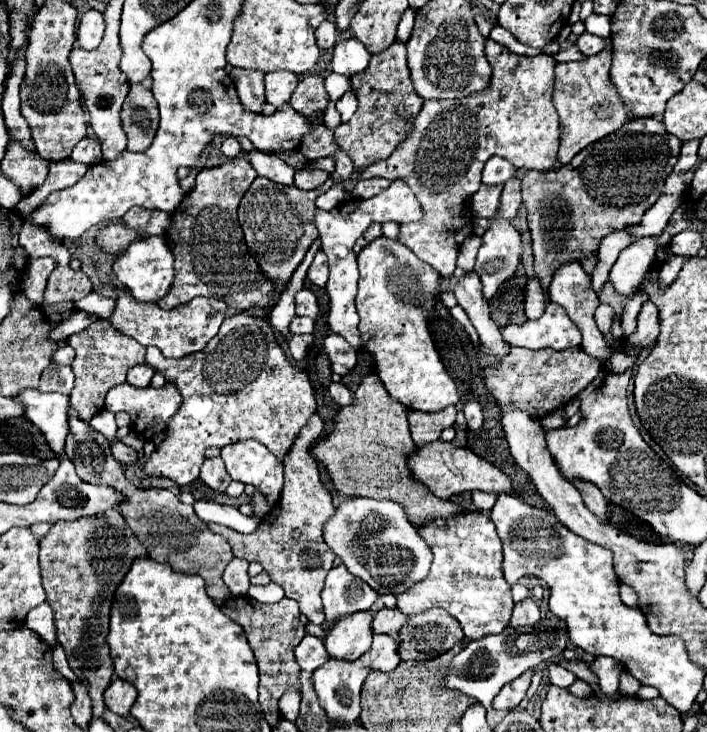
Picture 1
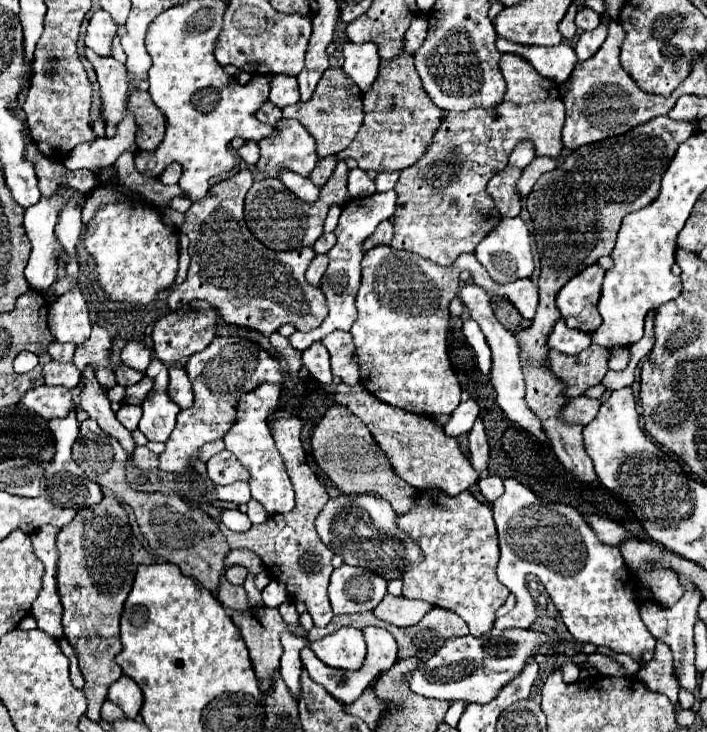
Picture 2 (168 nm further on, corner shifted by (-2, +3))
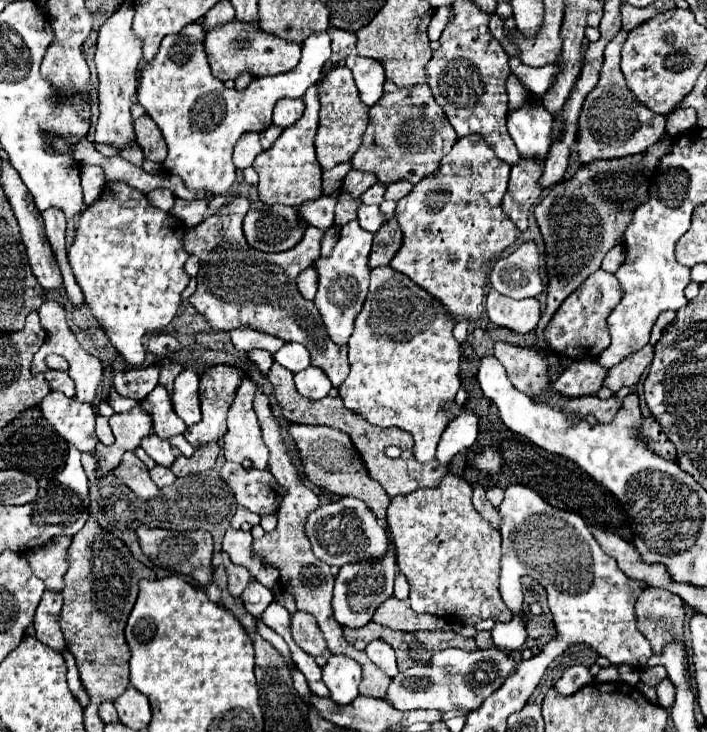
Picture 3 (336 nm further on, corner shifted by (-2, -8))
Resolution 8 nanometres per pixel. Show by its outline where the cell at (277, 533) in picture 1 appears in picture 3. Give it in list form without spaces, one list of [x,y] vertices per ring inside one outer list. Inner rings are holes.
[[[257,391],[255,399],[253,399],[253,409],[255,409],[255,415],[257,415],[257,421],[259,421],[259,427],[261,427],[261,433],[263,433],[263,443],[267,445],[269,449],[269,471],[275,475],[277,483],[281,483],[285,489],[287,489],[287,495],[281,503],[281,511],[279,511],[279,517],[277,517],[277,527],[271,531],[271,533],[265,533],[261,539],[255,539],[253,541],[253,551],[261,557],[265,557],[269,563],[273,563],[273,567],[277,567],[281,571],[281,589],[289,591],[295,601],[297,601],[297,609],[299,611],[307,611],[311,613],[315,619],[317,619],[317,625],[319,629],[323,631],[325,635],[325,641],[327,641],[327,647],[331,653],[337,653],[337,655],[345,655],[345,657],[351,657],[355,659],[361,669],[363,669],[363,681],[361,681],[361,687],[359,687],[359,693],[365,695],[365,697],[379,697],[383,699],[385,693],[387,693],[387,687],[389,687],[389,677],[375,665],[369,661],[369,657],[365,655],[365,651],[357,651],[345,637],[343,637],[343,627],[335,621],[333,617],[333,611],[331,611],[331,597],[333,597],[333,575],[329,573],[329,565],[321,563],[321,559],[317,559],[307,543],[307,537],[303,535],[303,527],[305,527],[305,519],[307,515],[319,505],[319,499],[317,495],[305,487],[297,475],[297,469],[293,467],[291,463],[291,457],[281,441],[281,429],[271,413],[271,405],[269,405],[269,399],[265,393]]]

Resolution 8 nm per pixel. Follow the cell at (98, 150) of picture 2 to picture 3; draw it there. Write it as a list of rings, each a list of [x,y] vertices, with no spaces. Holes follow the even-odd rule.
[[[137,143],[125,147],[119,155],[121,155],[123,159],[127,159],[129,163],[133,163],[133,165],[143,165],[143,161],[145,161],[145,157],[143,157],[143,153],[141,153],[141,149],[139,149]]]

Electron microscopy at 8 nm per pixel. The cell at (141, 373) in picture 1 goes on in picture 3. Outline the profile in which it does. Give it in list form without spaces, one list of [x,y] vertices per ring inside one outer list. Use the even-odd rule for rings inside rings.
[[[107,183],[99,199],[87,205],[77,221],[75,239],[67,251],[69,265],[91,315],[97,319],[125,361],[135,367],[143,365],[145,361],[145,349],[141,343],[143,335],[149,331],[161,331],[165,325],[169,325],[181,305],[181,293],[189,283],[189,275],[183,269],[189,257],[183,247],[185,231],[187,227],[175,215],[153,207],[143,191],[137,191],[127,183]]]

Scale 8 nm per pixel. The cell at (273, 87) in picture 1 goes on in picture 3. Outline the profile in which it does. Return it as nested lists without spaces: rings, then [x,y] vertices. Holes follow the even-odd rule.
[[[279,99],[273,109],[273,125],[277,127],[291,127],[297,119],[301,119],[305,111],[303,99]]]

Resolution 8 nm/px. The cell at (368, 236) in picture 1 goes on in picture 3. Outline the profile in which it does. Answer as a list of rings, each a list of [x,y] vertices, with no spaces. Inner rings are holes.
[[[391,217],[377,233],[373,239],[373,249],[371,249],[371,259],[369,259],[369,267],[383,267],[389,265],[393,255],[401,249],[401,239],[403,239],[403,231],[397,223],[397,217]]]

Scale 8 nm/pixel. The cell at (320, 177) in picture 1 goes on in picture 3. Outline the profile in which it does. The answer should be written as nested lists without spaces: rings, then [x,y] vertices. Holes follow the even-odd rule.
[[[339,163],[337,167],[323,171],[323,195],[335,195],[341,191],[341,183],[345,179],[345,175],[349,173],[353,165],[351,163]]]

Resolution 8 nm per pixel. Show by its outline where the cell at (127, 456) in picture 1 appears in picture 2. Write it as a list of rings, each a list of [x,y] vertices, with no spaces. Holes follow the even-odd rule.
[[[135,446],[131,452],[131,460],[141,470],[155,470],[157,468],[157,454],[153,454],[147,446]]]

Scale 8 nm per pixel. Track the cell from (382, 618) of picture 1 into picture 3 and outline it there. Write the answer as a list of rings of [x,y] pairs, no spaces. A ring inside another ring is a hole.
[[[395,597],[379,605],[379,609],[373,615],[373,621],[389,629],[399,629],[399,631],[435,631],[447,625],[447,621],[437,615],[415,613],[409,607],[409,599],[401,601]]]

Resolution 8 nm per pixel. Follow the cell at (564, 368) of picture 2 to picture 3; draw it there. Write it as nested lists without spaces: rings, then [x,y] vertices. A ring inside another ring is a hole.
[[[645,345],[641,351],[629,355],[625,361],[609,369],[609,375],[605,379],[605,387],[609,387],[613,393],[617,393],[621,387],[633,387],[639,383],[643,371],[653,361],[653,347]]]

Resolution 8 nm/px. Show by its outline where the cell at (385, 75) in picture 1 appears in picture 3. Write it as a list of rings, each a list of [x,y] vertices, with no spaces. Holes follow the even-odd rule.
[[[385,81],[385,93],[377,105],[369,109],[369,125],[351,163],[355,169],[373,171],[383,185],[401,179],[419,183],[423,177],[433,175],[439,169],[441,159],[451,151],[457,139],[459,137],[445,119],[445,113],[435,103],[429,85],[399,87]]]

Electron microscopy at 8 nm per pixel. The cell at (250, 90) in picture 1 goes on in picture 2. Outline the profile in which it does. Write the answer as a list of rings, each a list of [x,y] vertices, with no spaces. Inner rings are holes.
[[[265,102],[265,104],[259,108],[257,118],[259,118],[261,122],[269,122],[269,124],[273,124],[273,122],[277,122],[277,120],[281,118],[281,110],[279,110],[275,104]]]

